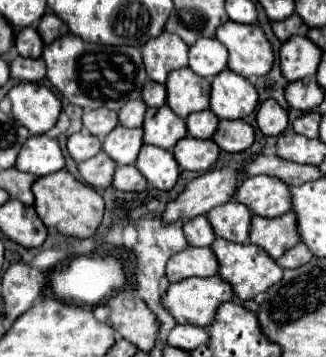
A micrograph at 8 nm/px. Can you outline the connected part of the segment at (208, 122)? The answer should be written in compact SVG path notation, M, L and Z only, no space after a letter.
M203 110L203 112L193 112L187 116L185 120L187 124L187 134L195 136L195 138L211 138L213 132L217 130L219 118L211 112L211 110Z

